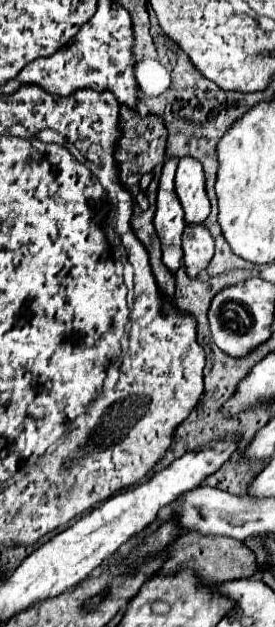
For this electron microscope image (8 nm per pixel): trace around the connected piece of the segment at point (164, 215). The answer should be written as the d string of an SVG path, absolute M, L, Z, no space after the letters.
M169 157L163 165L163 173L159 179L159 191L157 191L157 211L153 219L157 235L161 239L163 263L169 267L169 271L177 271L183 259L181 233L185 227L185 215L175 195L177 161L179 161L177 157Z

